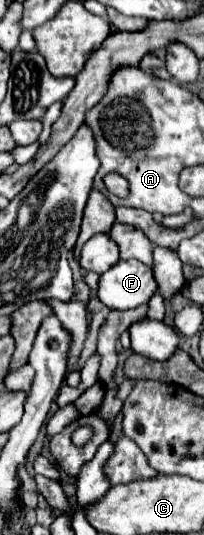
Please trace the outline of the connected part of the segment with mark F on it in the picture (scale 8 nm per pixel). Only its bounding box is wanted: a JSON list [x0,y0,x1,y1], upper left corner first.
[98,259,156,309]

